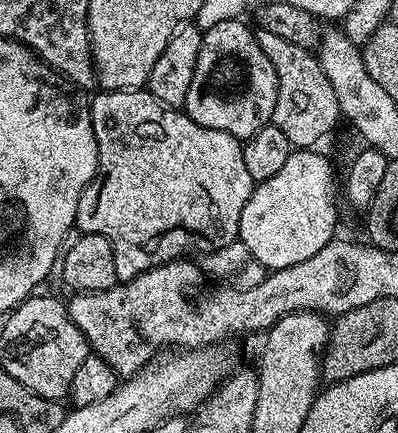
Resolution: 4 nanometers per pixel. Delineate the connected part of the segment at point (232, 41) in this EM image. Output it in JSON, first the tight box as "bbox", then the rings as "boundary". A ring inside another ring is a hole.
{"bbox":[183,20,278,142],"boundary":[[[227,20],[204,32],[198,66],[194,66],[194,82],[190,82],[190,94],[186,94],[183,107],[198,126],[222,130],[241,142],[269,124],[278,98],[274,66],[262,54],[256,32],[249,28],[240,20]]]}

